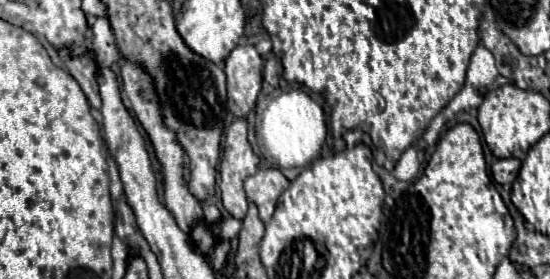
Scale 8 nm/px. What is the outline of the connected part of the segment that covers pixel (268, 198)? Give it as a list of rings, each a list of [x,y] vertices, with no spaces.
[[[261,168],[257,174],[245,180],[245,194],[249,202],[255,202],[259,208],[259,216],[263,222],[275,212],[275,204],[279,194],[289,186],[289,180],[277,168]]]

